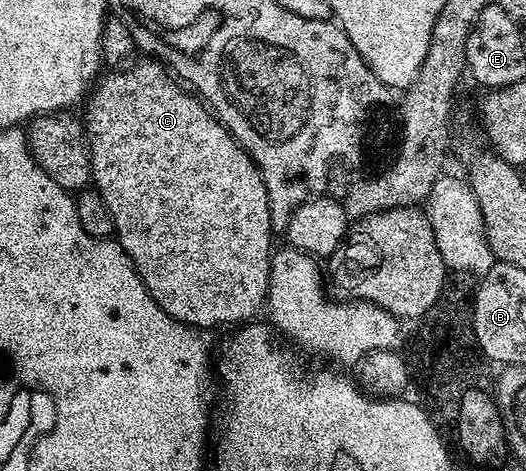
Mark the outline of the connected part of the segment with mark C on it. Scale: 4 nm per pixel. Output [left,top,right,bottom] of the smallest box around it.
[85,58,273,330]

